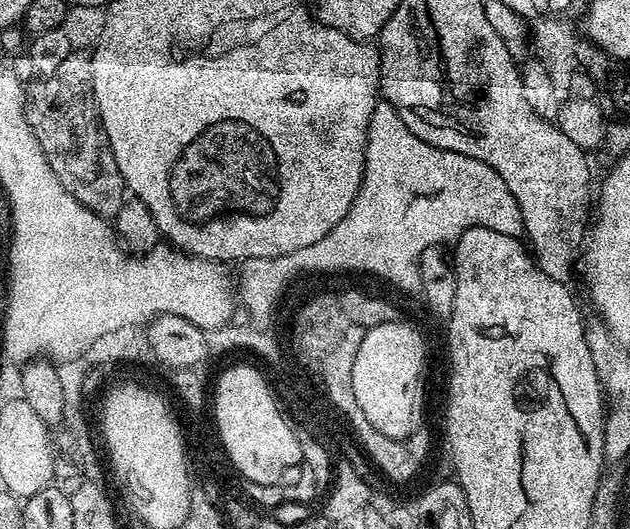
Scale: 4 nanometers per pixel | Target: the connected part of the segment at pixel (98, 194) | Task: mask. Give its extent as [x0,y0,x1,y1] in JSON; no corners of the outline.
[23,66,126,220]

